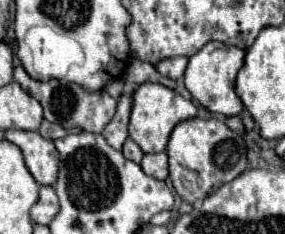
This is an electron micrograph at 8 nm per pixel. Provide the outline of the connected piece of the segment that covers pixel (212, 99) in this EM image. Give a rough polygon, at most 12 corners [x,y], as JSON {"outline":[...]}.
{"outline":[[210,41],[184,85],[208,111],[240,115],[234,91],[244,51]]}

